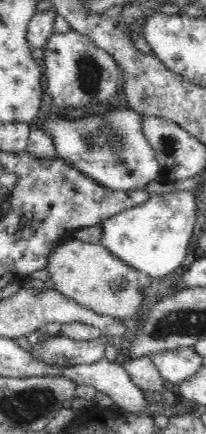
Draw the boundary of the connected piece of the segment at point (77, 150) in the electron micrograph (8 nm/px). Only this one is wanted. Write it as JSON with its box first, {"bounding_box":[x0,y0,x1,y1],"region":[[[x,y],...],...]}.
{"bounding_box":[39,107,161,190],"region":[[[125,107],[109,111],[107,114],[83,116],[80,120],[68,120],[62,118],[61,113],[51,113],[42,124],[39,122],[39,129],[50,136],[57,157],[87,174],[87,177],[91,177],[91,180],[99,185],[111,190],[145,190],[149,182],[159,180],[161,170],[154,148],[151,148],[143,133],[143,119],[141,113]]]}

